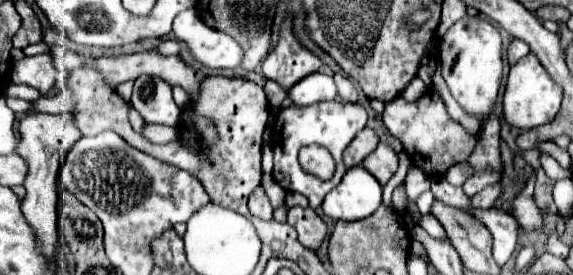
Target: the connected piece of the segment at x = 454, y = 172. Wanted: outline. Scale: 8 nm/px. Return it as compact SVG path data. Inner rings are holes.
M456 164L443 174L443 178L446 179L449 183L457 186L463 185L468 177L473 175L474 170L471 166L466 164Z

